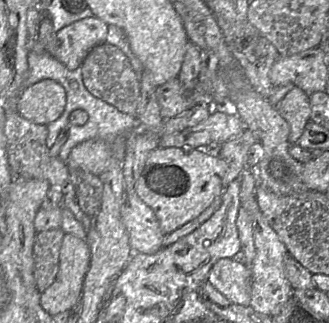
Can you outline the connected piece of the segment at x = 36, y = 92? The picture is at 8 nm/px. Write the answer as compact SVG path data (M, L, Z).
M40 80L21 91L16 111L34 123L47 126L64 113L65 106L64 87L52 80Z

